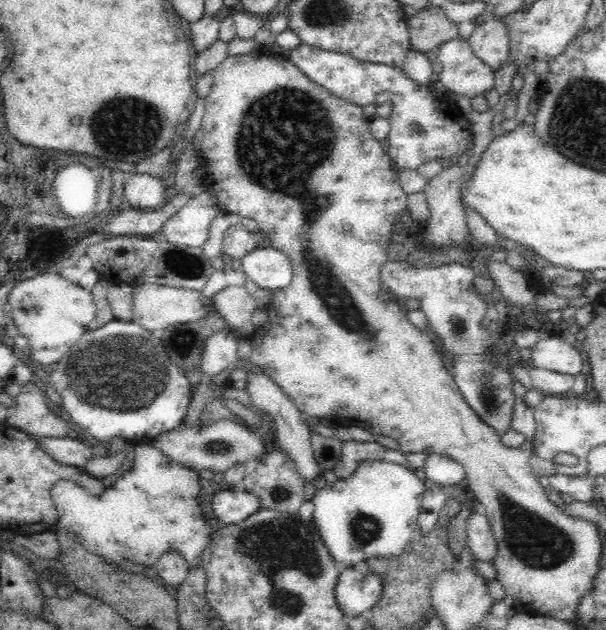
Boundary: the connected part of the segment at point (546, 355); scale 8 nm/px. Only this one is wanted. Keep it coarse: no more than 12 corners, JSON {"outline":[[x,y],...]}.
{"outline":[[549,335],[532,348],[535,367],[567,375],[583,369],[580,347]]}

